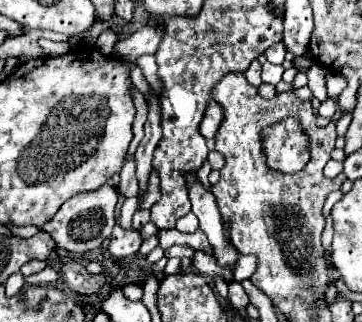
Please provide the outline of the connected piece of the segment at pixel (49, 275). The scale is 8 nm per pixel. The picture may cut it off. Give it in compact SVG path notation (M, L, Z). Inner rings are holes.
M46 265L44 271L40 271L38 275L34 277L28 277L26 279L26 285L42 285L42 283L56 283L58 281L58 271L52 267L52 265Z

